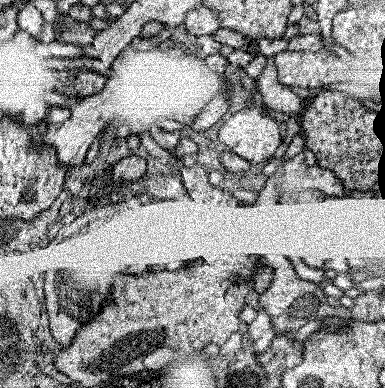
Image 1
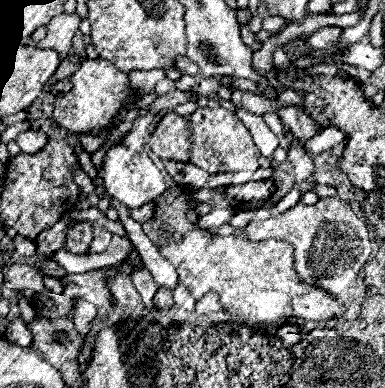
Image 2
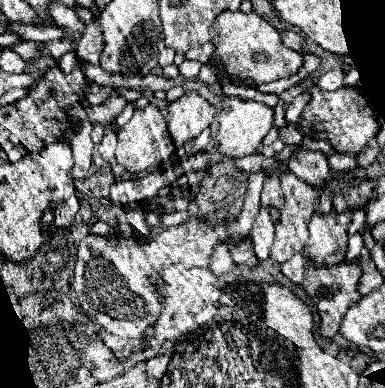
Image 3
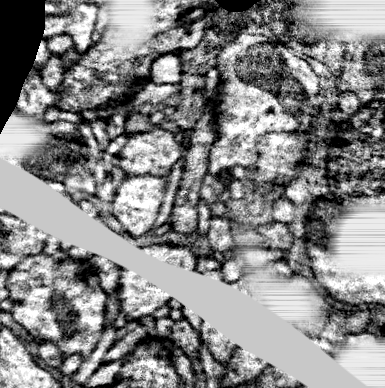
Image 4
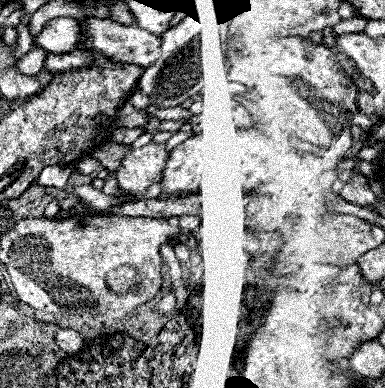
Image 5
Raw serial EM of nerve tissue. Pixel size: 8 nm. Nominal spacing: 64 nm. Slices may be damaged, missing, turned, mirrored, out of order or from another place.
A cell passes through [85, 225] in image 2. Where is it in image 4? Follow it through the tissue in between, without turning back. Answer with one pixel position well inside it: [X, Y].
[184, 336]

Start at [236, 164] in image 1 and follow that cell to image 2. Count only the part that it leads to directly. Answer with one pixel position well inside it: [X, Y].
[142, 214]

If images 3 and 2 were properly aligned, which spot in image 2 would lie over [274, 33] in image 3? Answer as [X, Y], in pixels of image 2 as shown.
[69, 79]

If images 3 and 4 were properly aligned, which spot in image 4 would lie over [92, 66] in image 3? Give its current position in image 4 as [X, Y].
[72, 112]

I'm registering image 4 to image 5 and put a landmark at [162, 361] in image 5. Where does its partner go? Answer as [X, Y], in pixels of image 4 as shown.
[377, 183]

